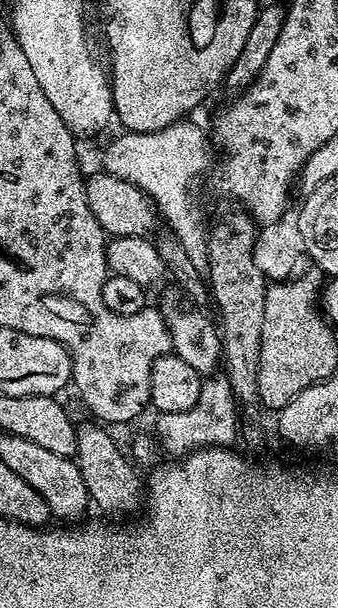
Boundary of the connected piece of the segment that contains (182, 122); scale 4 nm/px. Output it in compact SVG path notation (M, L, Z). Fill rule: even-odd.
M181 118L162 130L152 132L130 132L123 131L122 135L116 137L106 148L102 158L101 167L103 171L122 178L138 186L153 200L153 204L159 210L161 217L168 222L171 235L178 239L190 260L209 260L209 242L207 225L202 222L202 210L198 204L198 198L194 192L196 182L210 166L213 165L211 143L206 142L201 128L191 119Z

